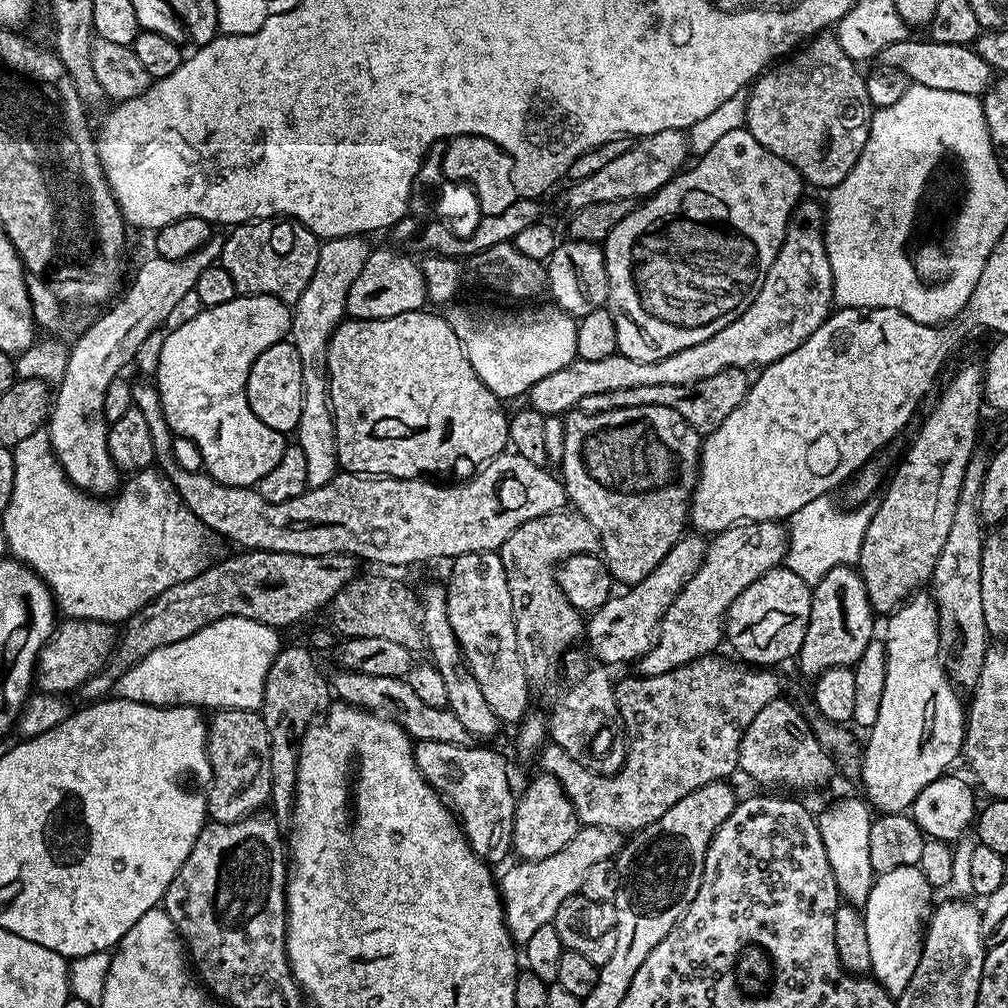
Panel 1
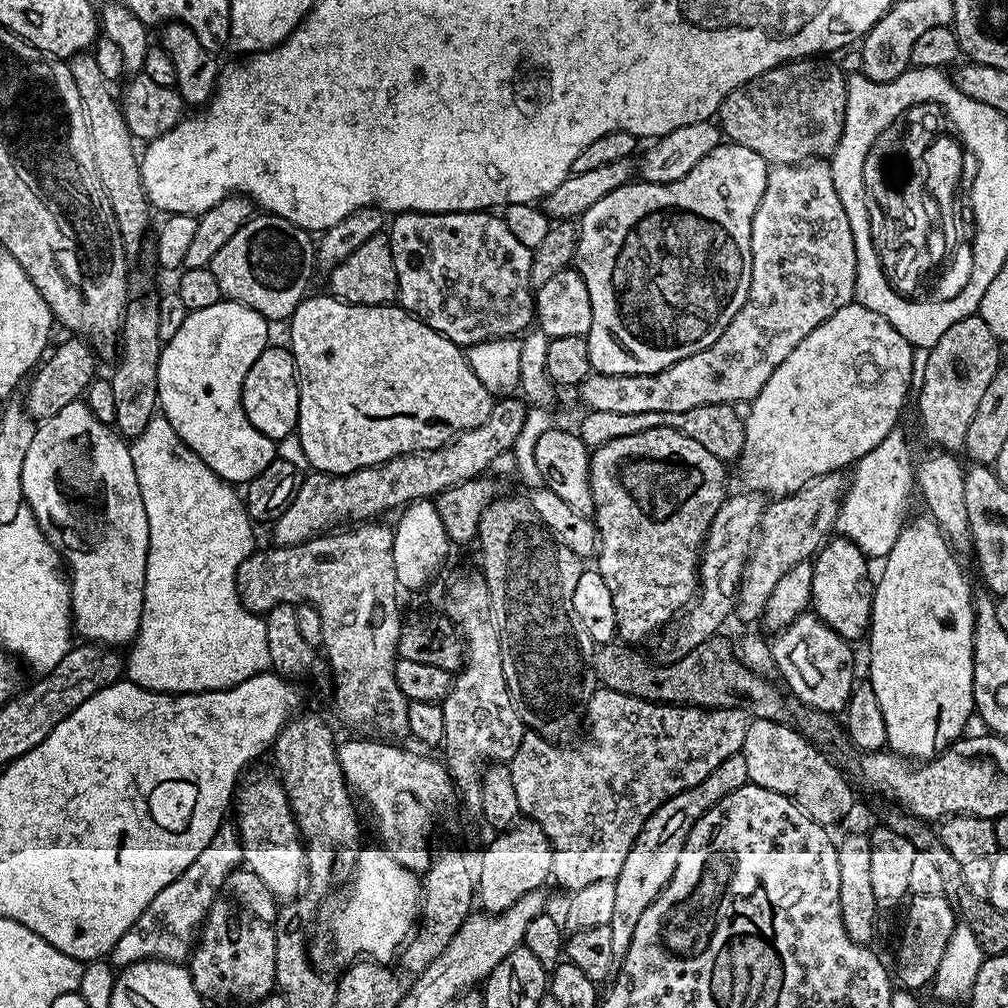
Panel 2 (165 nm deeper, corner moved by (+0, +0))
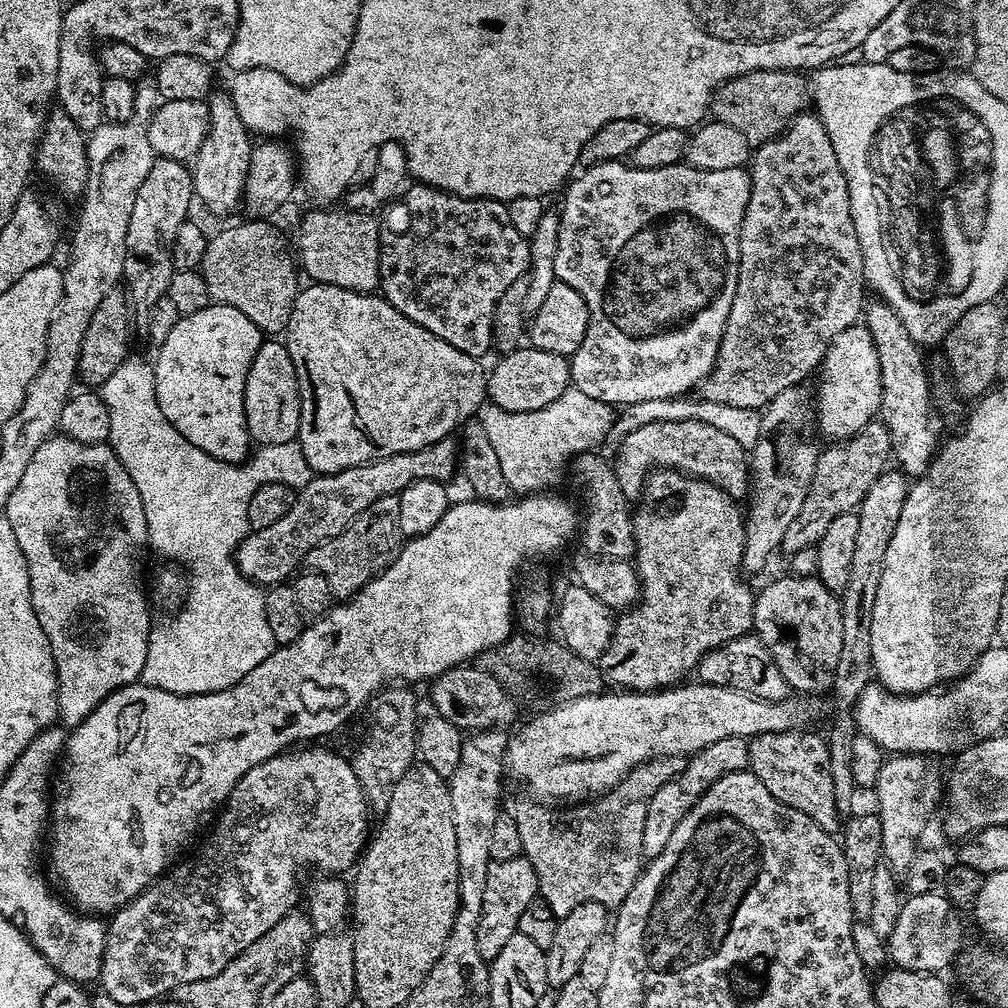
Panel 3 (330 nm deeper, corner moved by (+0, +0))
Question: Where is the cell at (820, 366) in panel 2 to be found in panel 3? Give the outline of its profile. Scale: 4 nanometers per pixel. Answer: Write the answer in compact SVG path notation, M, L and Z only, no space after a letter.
M857 322L852 327L842 330L828 344L824 359L818 367L820 385L814 395L814 424L824 436L829 436L829 441L839 442L847 440L858 430L873 423L877 419L882 398L881 374L878 370L878 352L874 350L874 338L870 338L870 330L863 323Z

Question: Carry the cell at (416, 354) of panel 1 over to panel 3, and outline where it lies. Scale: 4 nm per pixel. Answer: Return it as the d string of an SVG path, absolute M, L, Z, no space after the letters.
M312 282L307 286L309 288L301 287L296 293L296 300L292 304L292 313L288 319L286 343L290 358L294 362L300 395L298 443L302 446L302 454L306 454L306 462L311 466L313 473L341 472L359 464L369 464L370 461L383 456L393 456L399 452L413 452L419 448L425 448L434 442L451 437L465 420L473 419L485 407L488 382L485 369L480 369L481 361L477 357L466 354L462 350L454 350L450 342L442 342L442 338L430 334L430 330L418 326L410 318L402 315L393 304L384 299L383 295L351 292L333 284Z

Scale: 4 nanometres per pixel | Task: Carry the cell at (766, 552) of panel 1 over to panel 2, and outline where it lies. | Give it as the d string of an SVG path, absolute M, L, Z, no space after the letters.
M843 471L831 472L811 480L805 488L794 494L773 499L765 507L759 533L752 545L752 554L740 579L740 592L736 596L735 615L741 616L748 626L763 617L774 586L798 563L811 561L829 539L848 486L849 477Z

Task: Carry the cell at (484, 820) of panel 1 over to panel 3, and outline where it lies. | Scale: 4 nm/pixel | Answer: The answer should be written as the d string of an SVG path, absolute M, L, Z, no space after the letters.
M304 746L299 750L285 750L279 756L270 758L249 770L236 783L234 790L219 809L220 817L217 818L216 825L213 826L212 833L208 836L208 841L197 850L196 856L190 857L185 864L177 863L171 871L154 881L141 896L136 896L125 908L118 909L107 921L106 950L102 954L102 970L98 984L103 992L110 994L110 998L114 998L114 1002L118 1002L121 1006L148 1004L151 1000L166 995L167 992L175 993L176 988L186 982L214 978L214 974L218 974L218 970L225 968L235 956L242 954L242 950L246 950L254 942L258 942L258 938L262 938L262 934L266 934L266 930L270 930L270 926L274 926L274 922L278 922L278 918L293 911L295 904L292 903L295 902L296 891L300 888L300 871L303 868L317 868L320 871L317 873L320 874L344 874L340 872L346 871L348 867L349 871L359 861L370 836L370 828L368 832L370 813L358 778L347 759L343 760L336 752L327 752L324 748L312 747L316 746Z

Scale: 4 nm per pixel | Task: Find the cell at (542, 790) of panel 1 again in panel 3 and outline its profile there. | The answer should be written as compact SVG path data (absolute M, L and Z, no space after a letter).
M522 854L518 858L510 858L510 862L492 861L486 874L486 895L482 897L482 919L478 922L478 954L491 962L498 958L502 946L510 942L516 933L518 918L522 918L522 910L530 906L530 902L537 899L540 887L538 878L534 874L534 866Z

